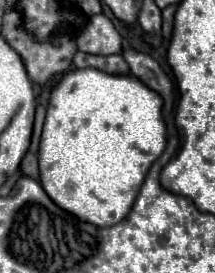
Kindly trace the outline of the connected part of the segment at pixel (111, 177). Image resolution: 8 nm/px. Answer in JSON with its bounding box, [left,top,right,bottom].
[38,69,166,227]

